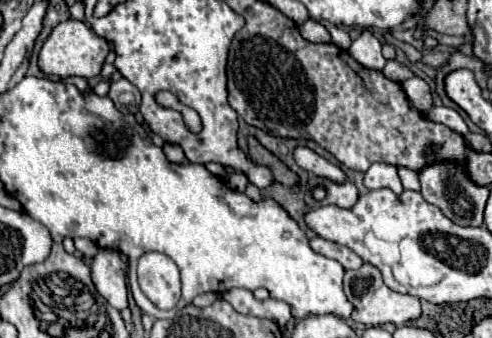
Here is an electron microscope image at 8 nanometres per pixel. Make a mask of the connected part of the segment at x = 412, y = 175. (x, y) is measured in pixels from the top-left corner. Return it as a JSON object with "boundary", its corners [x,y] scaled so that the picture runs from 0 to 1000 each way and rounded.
{"boundary":[[[815,500],[811,518],[815,518],[815,536],[819,536],[819,553],[823,553],[823,559],[839,559],[839,565],[852,559],[852,518],[848,518],[843,506]]]}

